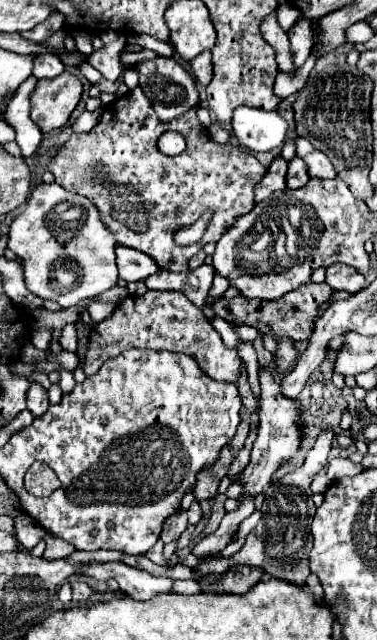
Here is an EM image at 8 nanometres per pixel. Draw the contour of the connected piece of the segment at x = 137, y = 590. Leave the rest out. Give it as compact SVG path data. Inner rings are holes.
M98 563L84 567L80 575L88 575L94 579L116 579L120 589L128 593L134 599L152 599L158 593L170 593L172 591L172 579L154 577L148 571L128 567L124 563Z

